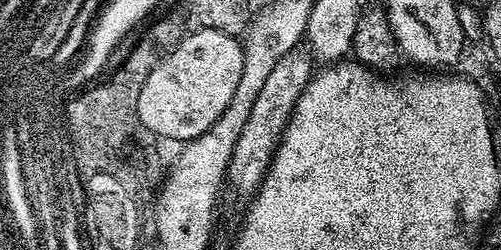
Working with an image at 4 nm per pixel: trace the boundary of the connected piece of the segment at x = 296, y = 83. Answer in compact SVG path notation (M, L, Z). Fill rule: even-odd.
M298 48L280 56L280 61L276 63L276 68L272 68L264 88L253 95L252 112L244 124L244 132L240 132L240 140L236 140L236 148L232 148L232 160L226 169L229 189L231 186L236 193L250 196L262 185L262 179L274 163L274 154L282 142L282 134L290 123L292 112L312 77L310 62L312 63L311 55L306 52L301 54L301 49Z

